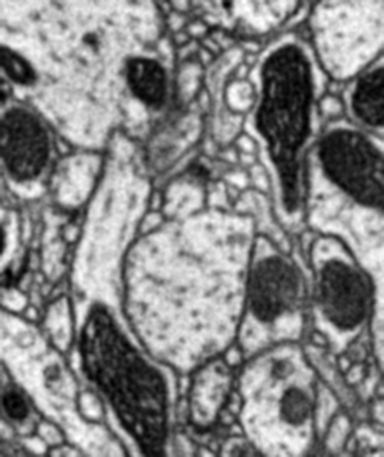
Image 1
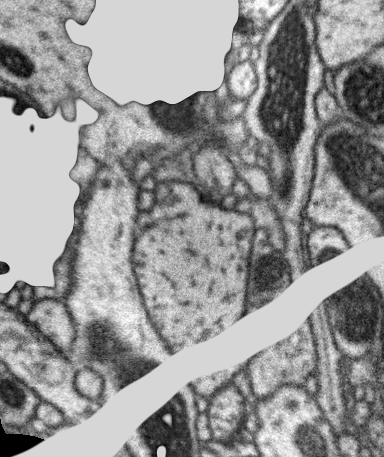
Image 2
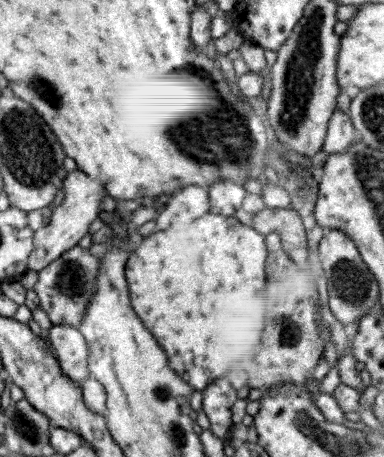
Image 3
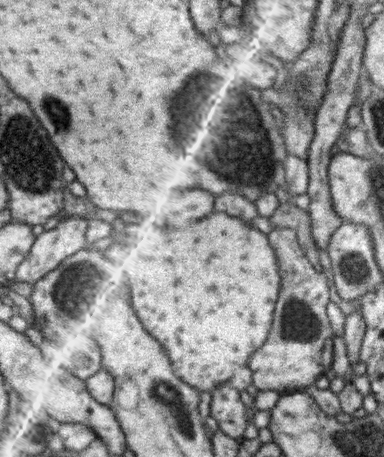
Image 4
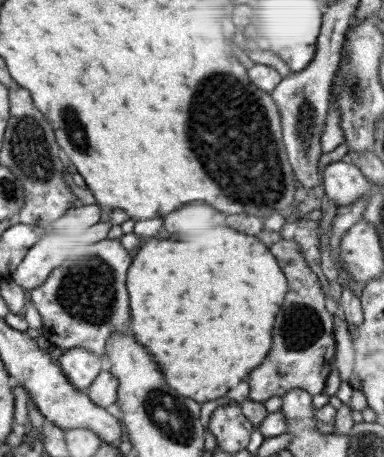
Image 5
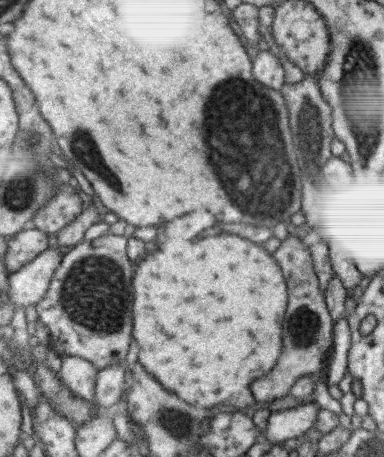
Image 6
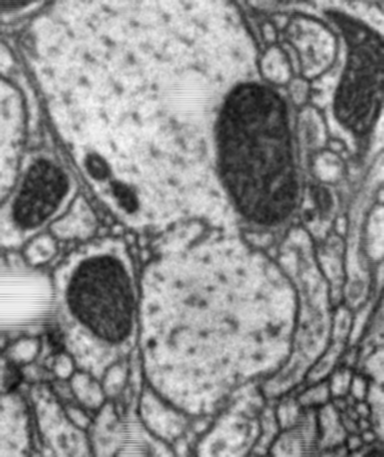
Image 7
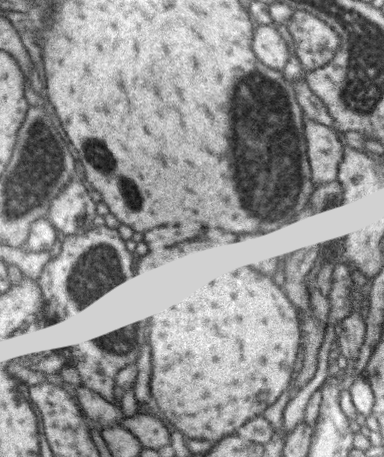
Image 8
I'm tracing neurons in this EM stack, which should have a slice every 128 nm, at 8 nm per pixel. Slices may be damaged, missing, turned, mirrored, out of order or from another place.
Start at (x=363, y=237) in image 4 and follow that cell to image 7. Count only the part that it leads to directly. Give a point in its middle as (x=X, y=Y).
(x=380, y=224)

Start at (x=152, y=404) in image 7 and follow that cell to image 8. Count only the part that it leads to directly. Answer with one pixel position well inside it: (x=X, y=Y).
(x=149, y=431)

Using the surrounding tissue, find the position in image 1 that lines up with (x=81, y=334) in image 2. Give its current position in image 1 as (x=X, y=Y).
(x=85, y=347)

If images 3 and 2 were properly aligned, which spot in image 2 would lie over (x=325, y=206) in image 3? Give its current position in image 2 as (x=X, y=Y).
(x=318, y=201)

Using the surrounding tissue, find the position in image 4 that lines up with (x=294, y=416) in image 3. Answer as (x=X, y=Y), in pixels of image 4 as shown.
(x=297, y=410)

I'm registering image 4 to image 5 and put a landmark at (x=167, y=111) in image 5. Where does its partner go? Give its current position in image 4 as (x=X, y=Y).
(x=164, y=117)

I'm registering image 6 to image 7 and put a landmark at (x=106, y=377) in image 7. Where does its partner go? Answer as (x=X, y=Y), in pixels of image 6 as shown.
(x=104, y=374)

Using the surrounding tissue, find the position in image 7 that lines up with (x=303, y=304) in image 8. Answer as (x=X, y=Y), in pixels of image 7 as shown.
(x=307, y=285)

